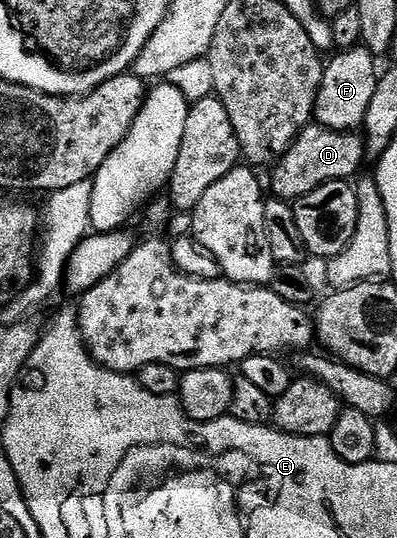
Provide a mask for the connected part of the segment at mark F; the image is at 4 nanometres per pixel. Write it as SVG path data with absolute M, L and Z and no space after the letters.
M363 45L352 47L348 51L333 54L324 64L324 76L322 85L318 89L318 101L316 102L315 122L321 123L326 129L335 131L354 131L359 132L366 121L366 113L370 110L370 100L374 98L374 89L378 89L380 75L376 71L377 56L366 50Z

